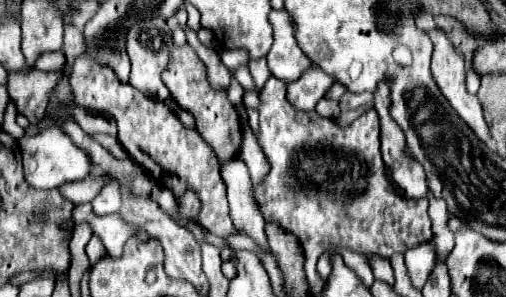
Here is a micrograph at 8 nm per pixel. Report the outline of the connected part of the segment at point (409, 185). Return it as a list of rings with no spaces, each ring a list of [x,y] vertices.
[[[387,83],[375,91],[375,109],[381,117],[381,153],[383,161],[389,169],[391,181],[399,187],[405,197],[421,199],[427,195],[427,181],[423,179],[423,167],[415,163],[415,159],[407,159],[407,151],[403,151],[403,131],[399,131],[397,123],[391,123],[389,117],[389,91]]]

